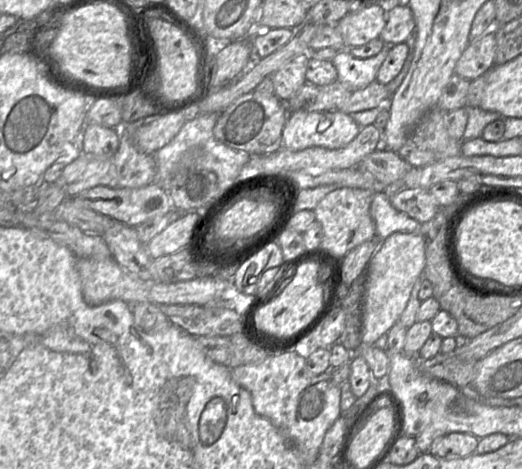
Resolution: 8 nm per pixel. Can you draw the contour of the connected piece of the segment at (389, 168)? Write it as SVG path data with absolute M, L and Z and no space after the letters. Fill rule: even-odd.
M379 148L367 155L360 168L372 174L384 185L390 185L402 178L412 167L397 152L388 148Z

